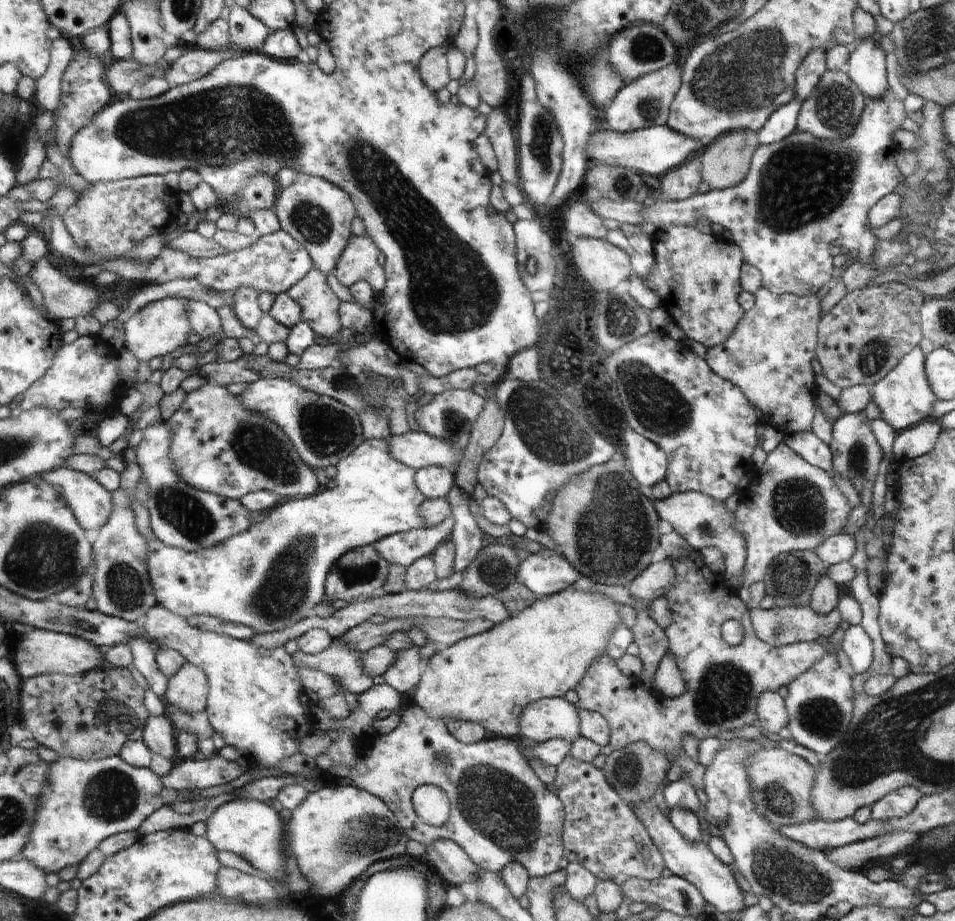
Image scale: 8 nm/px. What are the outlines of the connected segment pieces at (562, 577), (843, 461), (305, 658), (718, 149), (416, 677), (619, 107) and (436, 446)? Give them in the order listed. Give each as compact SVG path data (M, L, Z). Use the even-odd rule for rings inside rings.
M542 547L518 565L516 581L522 581L539 598L572 588L581 577L562 553Z
M844 413L834 421L832 427L833 440L829 444L832 453L832 477L838 483L849 483L860 494L864 488L873 488L880 462L884 456L878 441L869 424L865 413Z
M331 644L325 651L309 655L298 650L293 654L296 668L316 669L336 680L342 688L361 695L372 685L372 678L365 674L361 663L363 653L352 653L346 647Z
M730 131L700 152L703 180L711 189L740 184L749 174L754 151L760 146L758 131Z
M414 645L395 652L394 662L383 674L384 682L401 694L407 694L410 688L420 682L424 661L420 657L419 649L418 645Z
M674 62L641 79L636 79L616 92L612 102L604 108L601 125L606 124L616 132L630 132L666 125L666 118L670 114L670 102L676 98L676 90L680 87L680 70L674 66Z
M410 431L400 436L391 435L388 440L392 456L414 470L430 465L447 467L460 460L451 445L426 433Z

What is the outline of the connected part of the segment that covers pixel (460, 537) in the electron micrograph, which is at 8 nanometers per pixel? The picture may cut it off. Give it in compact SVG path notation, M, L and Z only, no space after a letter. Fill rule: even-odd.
M454 485L446 496L453 508L455 518L451 540L455 542L455 559L450 576L462 573L478 556L482 546L483 531L478 527L474 515L469 511L469 502L460 487Z

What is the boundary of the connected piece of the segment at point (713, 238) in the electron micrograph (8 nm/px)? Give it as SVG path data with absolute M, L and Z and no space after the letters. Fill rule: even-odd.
M695 225L660 228L653 234L652 242L654 266L651 273L643 278L643 283L661 300L672 320L684 330L690 344L697 347L703 344L711 349L725 343L744 319L746 311L737 299L744 290L740 278L741 268L746 262L741 248L712 232L702 233Z

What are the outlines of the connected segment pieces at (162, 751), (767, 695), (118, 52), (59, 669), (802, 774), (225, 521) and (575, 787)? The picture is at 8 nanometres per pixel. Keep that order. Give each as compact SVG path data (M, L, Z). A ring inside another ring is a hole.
M166 713L151 716L145 732L145 741L154 754L165 756L169 760L179 758L177 753L177 734L172 718Z
M766 691L757 700L757 720L768 732L780 733L787 726L788 715L785 700L776 691Z
M118 12L109 22L108 29L112 41L110 57L118 61L132 58L135 51L133 28L126 12Z
M34 629L20 635L22 640L17 647L12 648L12 656L19 670L22 681L34 678L40 674L62 673L65 675L81 675L104 667L102 657L106 654L98 652L98 646L84 640L82 637L50 631L47 629Z
M780 747L762 749L748 757L753 777L753 799L757 809L775 826L788 826L815 821L819 812L811 803L817 770L804 758Z
M162 419L147 427L144 438L137 447L138 458L145 480L149 482L151 525L157 537L171 547L197 551L216 547L250 527L251 512L241 500L229 499L216 493L197 489L183 480L181 468L173 457L176 431L170 419Z
M568 755L558 765L552 782L556 794L565 807L565 824L562 840L566 850L576 852L577 861L594 876L614 878L628 874L632 878L653 881L660 878L665 860L647 828L606 780L604 771L591 762Z

